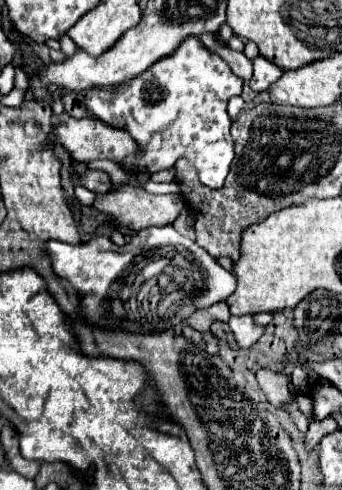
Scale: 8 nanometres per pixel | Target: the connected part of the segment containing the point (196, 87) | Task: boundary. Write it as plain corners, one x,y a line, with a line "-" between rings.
187,37
183,45
179,45
179,53
175,57
167,57
167,61
157,61
143,73
143,77
135,77
135,81
127,81
113,91
91,89
85,93
85,105
91,117
97,117
113,127
121,127
139,143
141,157
127,157
125,169
147,169
149,173
157,173
163,169
173,169
179,159
187,159
199,173
199,181
211,189
223,185
229,165
233,159
233,139
231,139
231,117
227,113
227,101
233,95
241,95
243,81
233,75
227,61
223,61
215,51
209,51
199,37

